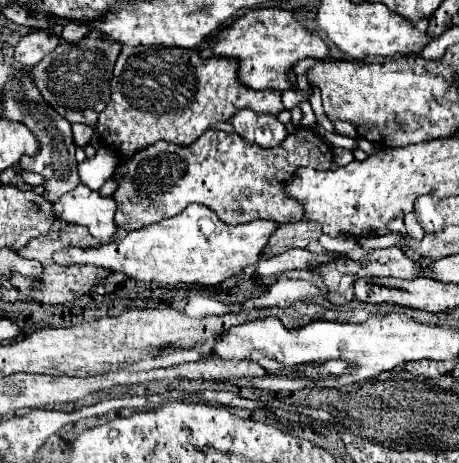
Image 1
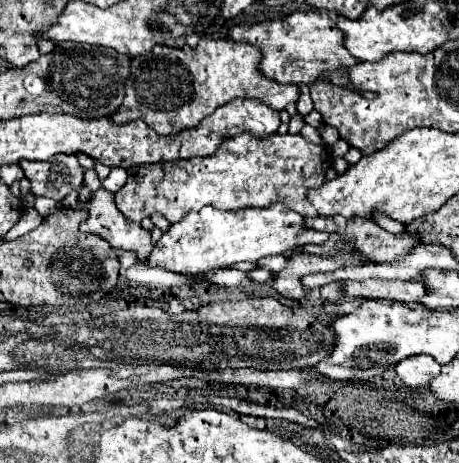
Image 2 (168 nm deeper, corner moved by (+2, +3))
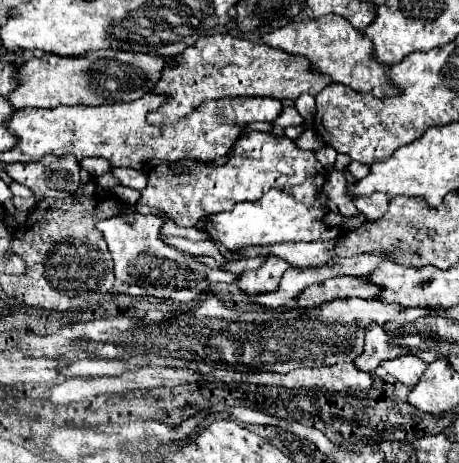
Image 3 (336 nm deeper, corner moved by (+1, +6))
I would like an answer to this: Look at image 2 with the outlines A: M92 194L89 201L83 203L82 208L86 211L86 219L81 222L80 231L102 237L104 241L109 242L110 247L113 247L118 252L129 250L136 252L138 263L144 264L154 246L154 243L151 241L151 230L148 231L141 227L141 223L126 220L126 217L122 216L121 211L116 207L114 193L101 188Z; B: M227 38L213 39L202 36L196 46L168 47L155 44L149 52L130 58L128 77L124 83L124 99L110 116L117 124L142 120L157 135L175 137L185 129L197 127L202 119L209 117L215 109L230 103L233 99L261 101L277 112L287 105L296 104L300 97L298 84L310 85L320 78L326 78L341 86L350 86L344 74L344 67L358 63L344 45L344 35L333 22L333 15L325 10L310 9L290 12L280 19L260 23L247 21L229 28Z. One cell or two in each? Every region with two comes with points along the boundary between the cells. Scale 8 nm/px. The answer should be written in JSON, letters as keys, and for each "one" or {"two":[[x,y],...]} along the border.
{"A":"one","B":{"two":[[227,38],[250,43],[260,53],[257,70],[263,76],[278,83],[297,84]]}}

